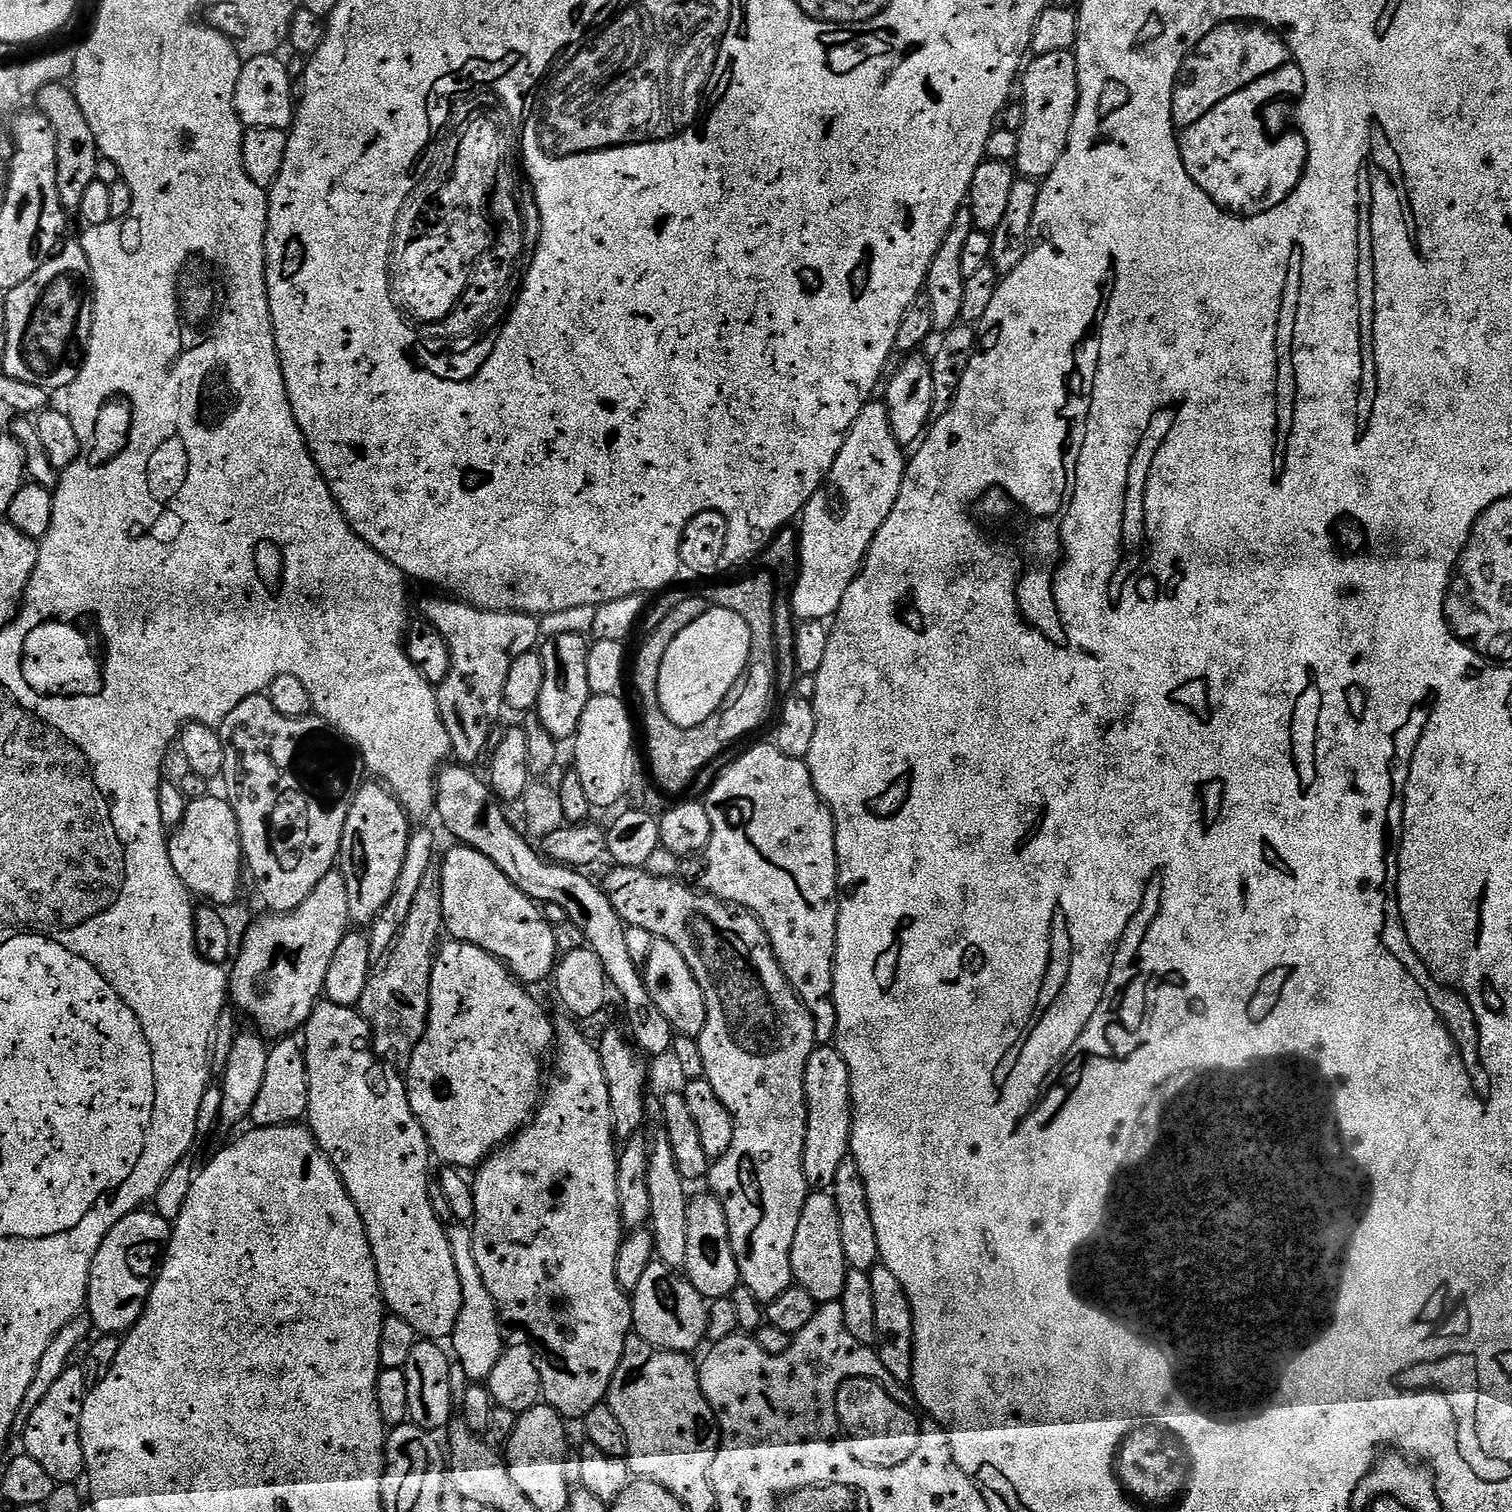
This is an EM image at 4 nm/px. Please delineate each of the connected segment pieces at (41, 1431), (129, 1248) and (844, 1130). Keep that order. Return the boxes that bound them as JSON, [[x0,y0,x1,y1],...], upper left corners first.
[[22,1367,89,1484],[86,1210,172,1333],[802,1046,852,1189]]

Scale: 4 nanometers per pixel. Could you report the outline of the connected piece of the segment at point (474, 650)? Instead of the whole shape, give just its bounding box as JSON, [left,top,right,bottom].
[423,598,541,766]

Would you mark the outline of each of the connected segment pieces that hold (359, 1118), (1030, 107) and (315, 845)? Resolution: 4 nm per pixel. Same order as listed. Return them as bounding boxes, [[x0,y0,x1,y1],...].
[[302,1002,462,1342],[1014,51,1078,182],[218,694,365,914]]

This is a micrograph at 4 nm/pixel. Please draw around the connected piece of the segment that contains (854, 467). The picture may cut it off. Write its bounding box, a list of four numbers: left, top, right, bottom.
[790,403,906,621]

